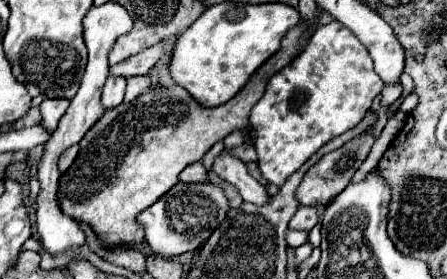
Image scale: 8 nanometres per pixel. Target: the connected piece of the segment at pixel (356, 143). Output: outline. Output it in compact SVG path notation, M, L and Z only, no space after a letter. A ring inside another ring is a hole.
M369 128L367 132L355 136L351 142L343 144L339 150L333 150L329 154L325 154L315 166L311 166L307 170L307 174L303 176L295 198L301 206L317 206L317 204L329 204L329 200L333 200L333 196L337 196L351 180L353 172L363 164L363 160L367 158L371 146L373 146L375 138L373 138L373 128Z

